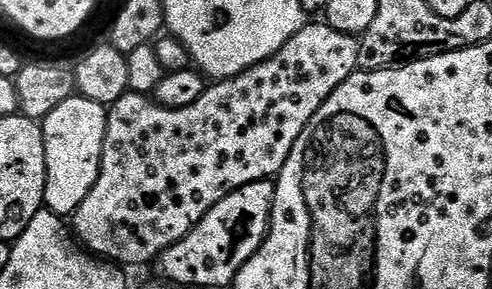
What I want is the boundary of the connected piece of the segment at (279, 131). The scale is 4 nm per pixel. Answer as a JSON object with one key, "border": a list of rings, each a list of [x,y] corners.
{"border":[[[323,21],[305,24],[274,56],[233,78],[211,83],[186,108],[166,108],[146,94],[123,94],[107,107],[102,164],[90,196],[74,215],[74,234],[91,253],[121,267],[155,263],[160,253],[182,240],[230,192],[251,182],[275,179],[286,164],[298,136],[314,112],[358,69],[357,35],[343,34]]]}

